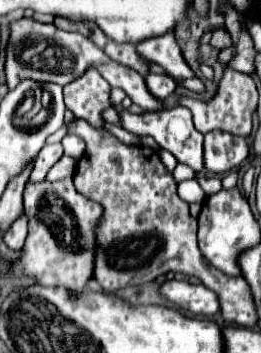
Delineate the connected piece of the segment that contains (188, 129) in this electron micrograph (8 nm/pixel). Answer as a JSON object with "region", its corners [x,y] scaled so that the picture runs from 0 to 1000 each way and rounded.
{"region":[[[452,306],[460,351],[475,368],[521,380],[521,385],[582,385],[613,419],[644,425],[667,436],[667,448],[697,465],[720,465],[751,487],[782,482],[782,419],[774,419],[774,380],[743,363],[736,323],[713,306],[644,306],[621,317],[544,317],[544,323],[506,323],[475,306]]]}

